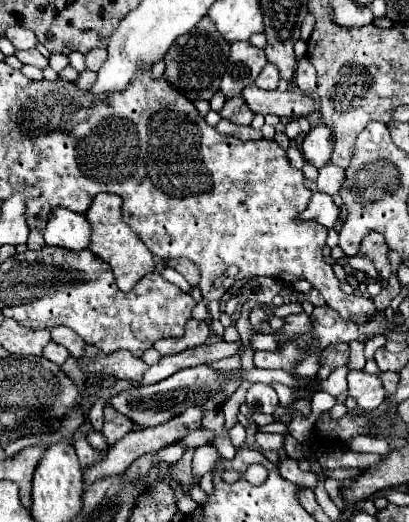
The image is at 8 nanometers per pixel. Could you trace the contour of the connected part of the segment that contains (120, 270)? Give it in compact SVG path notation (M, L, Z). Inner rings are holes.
M98 194L88 212L84 214L86 220L90 222L92 228L92 238L90 238L90 250L102 258L104 262L110 264L116 284L122 292L128 292L142 276L150 274L154 270L154 256L150 254L150 250L144 246L144 242L130 230L130 226L124 222L122 218L122 198L118 198L116 194Z

